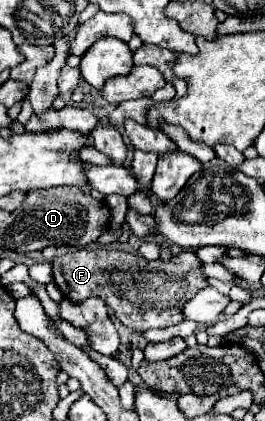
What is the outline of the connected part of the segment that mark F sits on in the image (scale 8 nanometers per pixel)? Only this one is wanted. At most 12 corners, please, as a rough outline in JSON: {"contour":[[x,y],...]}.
{"contour":[[93,245],[53,259],[69,301],[135,331],[183,321],[209,285],[191,249],[165,265]]}

